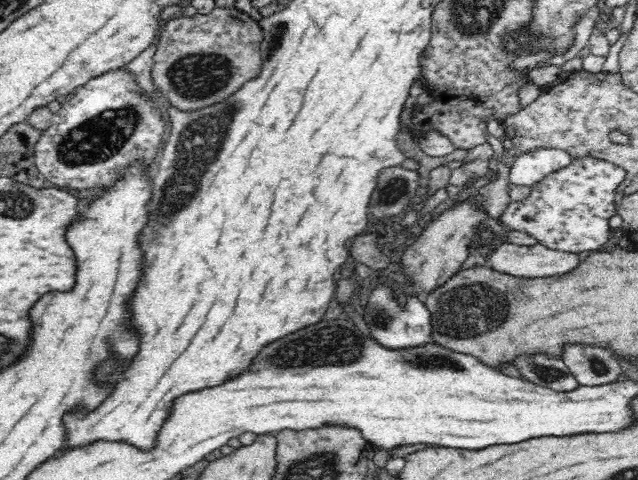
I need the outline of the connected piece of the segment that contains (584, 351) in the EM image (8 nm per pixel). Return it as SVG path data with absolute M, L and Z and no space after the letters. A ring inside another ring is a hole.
M569 344L563 348L563 362L583 386L609 384L615 382L621 374L619 362L613 360L607 350L595 346Z

